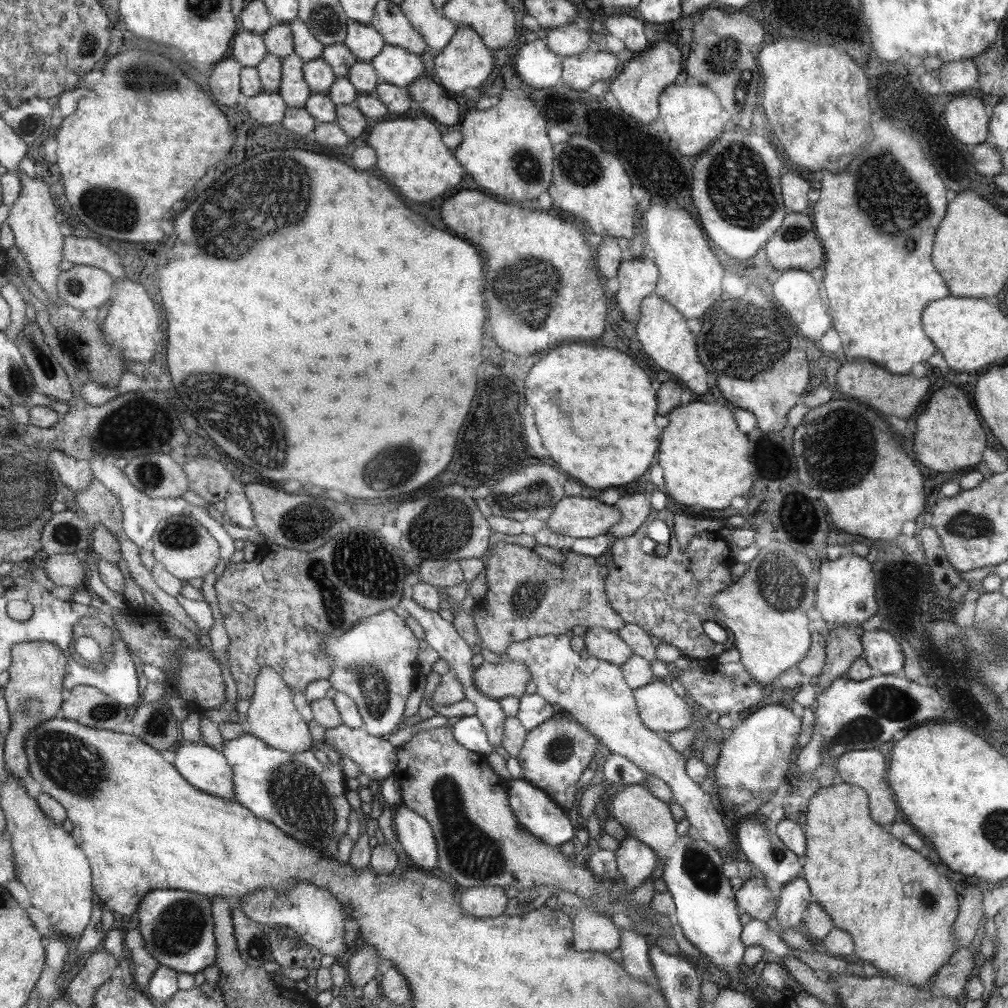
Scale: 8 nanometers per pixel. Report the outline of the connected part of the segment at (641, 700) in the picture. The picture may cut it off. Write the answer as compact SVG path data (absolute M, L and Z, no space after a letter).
M656 679L634 689L641 722L653 732L670 734L694 724L696 706L680 698L671 686Z

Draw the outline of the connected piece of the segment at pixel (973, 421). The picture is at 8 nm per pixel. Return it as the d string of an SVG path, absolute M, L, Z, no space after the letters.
M950 386L934 392L928 400L924 412L918 416L914 442L918 460L924 466L936 472L952 472L966 466L976 466L982 460L982 452L986 448L986 432L966 394Z

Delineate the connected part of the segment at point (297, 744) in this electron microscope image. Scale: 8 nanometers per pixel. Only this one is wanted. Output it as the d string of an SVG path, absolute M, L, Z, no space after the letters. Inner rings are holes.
M266 666L258 672L256 687L250 701L246 715L247 733L260 738L268 746L284 752L298 754L298 752L304 752L312 746L308 724L296 712L290 688L274 668Z

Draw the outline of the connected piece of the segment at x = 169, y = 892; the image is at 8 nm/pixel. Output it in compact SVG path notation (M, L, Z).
M160 889L149 892L141 900L136 914L145 946L160 964L177 973L196 974L216 963L216 921L213 919L213 900L208 896L185 890Z

